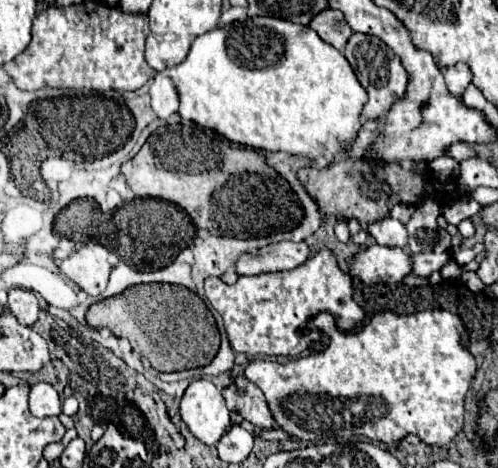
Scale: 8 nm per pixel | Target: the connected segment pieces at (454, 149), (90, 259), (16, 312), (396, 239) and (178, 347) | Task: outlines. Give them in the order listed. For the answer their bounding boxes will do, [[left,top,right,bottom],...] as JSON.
[[445,142,475,162],[59,242,113,296],[9,290,39,326],[369,216,409,246],[87,284,221,372]]

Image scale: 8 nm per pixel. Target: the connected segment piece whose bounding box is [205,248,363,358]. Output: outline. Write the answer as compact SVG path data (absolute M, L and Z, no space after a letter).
M321 248L295 270L241 276L231 286L219 278L207 278L205 296L223 318L231 348L253 356L299 356L323 334L321 330L309 330L309 322L319 312L333 314L337 328L343 332L353 330L363 320L363 310L353 300L351 274L339 266L337 256L327 248Z

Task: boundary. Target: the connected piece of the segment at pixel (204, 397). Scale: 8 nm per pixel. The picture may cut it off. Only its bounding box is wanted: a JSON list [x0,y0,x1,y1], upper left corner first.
[181,380,231,444]

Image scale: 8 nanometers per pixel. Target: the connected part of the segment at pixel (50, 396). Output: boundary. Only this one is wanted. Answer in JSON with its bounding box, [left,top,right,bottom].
[29,384,61,416]

